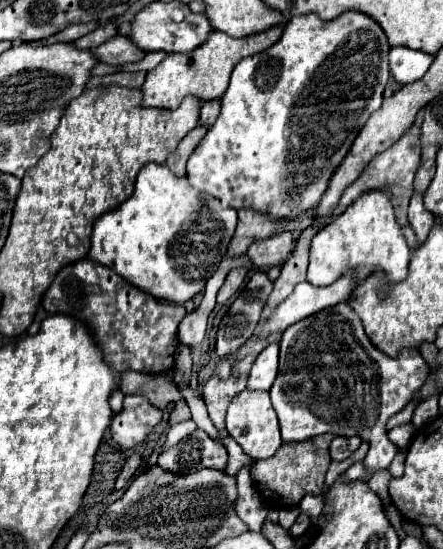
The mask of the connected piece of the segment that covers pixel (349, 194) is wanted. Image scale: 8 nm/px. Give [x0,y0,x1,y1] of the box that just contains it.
[333,111,421,227]

